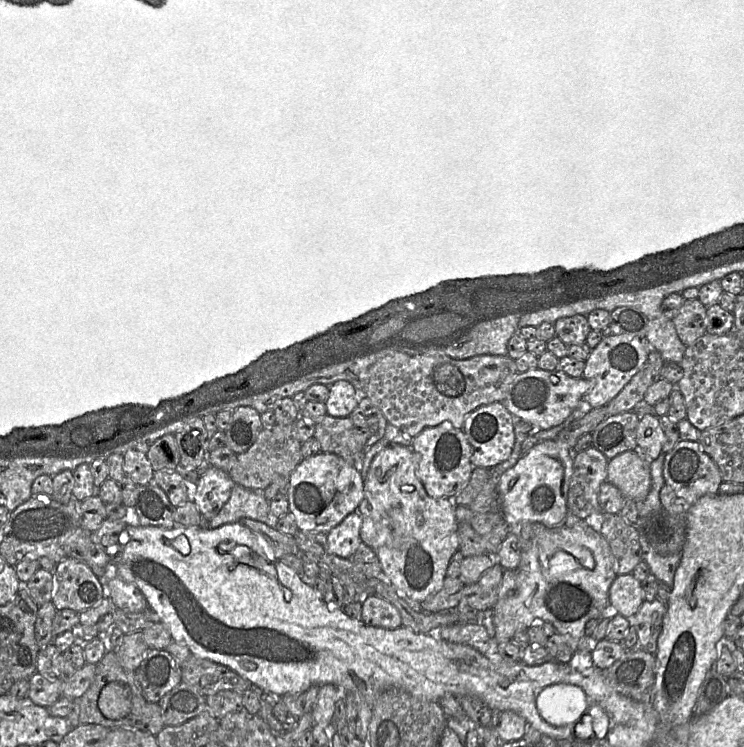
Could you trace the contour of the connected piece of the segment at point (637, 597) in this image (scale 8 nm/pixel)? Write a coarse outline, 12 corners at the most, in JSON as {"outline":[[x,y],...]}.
{"outline":[[633,574],[615,578],[609,611],[631,620],[644,602]]}

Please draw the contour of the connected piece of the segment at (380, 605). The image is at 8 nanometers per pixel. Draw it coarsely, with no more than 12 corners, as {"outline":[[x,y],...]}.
{"outline":[[370,595],[362,621],[389,630],[401,627],[401,615],[389,601]]}

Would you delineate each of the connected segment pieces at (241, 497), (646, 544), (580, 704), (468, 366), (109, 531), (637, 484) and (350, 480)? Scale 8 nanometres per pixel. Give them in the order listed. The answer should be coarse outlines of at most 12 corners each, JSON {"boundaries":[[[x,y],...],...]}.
{"boundaries":[[[234,484],[229,500],[208,522],[214,529],[245,518],[272,528],[262,490]],[[639,533],[642,559],[672,588],[681,553],[662,555]],[[558,683],[536,706],[548,723],[575,725],[592,702],[580,687]],[[394,351],[362,396],[410,437],[504,401],[513,359]],[[106,518],[93,543],[112,563],[123,551],[128,525]],[[626,451],[607,465],[607,481],[626,500],[651,489],[650,462]],[[302,459],[285,495],[298,529],[327,534],[358,511],[360,471]]]}

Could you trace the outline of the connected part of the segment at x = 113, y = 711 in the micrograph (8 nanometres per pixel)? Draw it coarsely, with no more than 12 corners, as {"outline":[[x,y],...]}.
{"outline":[[122,682],[101,690],[98,707],[108,719],[131,711],[131,691]]}

